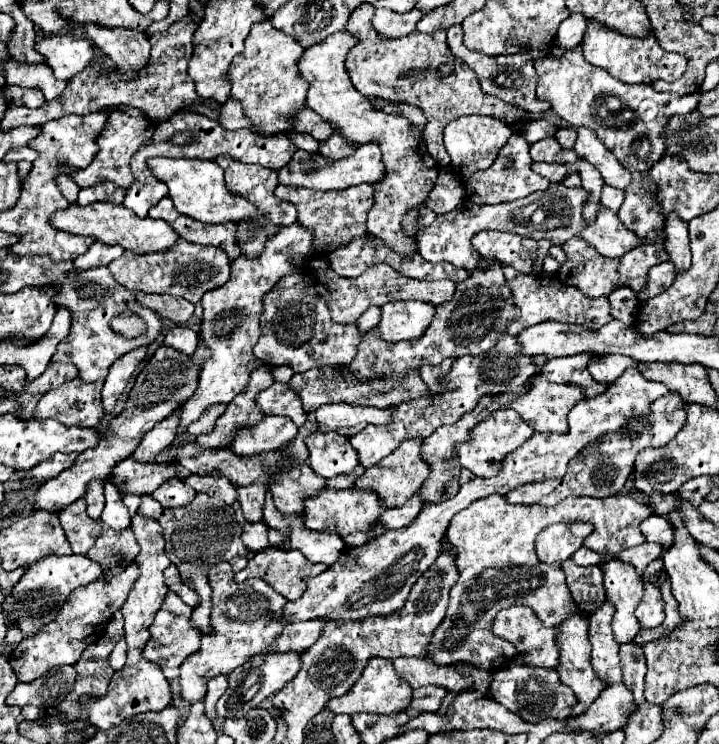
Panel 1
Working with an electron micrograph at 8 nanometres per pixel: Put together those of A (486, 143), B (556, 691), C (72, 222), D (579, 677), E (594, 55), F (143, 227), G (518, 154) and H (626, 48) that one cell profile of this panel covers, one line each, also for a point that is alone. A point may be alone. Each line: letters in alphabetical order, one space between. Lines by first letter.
A
B
C F
D
E H
G

